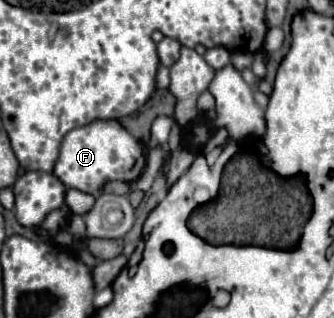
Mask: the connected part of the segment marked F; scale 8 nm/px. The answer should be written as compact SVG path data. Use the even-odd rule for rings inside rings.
M95 121L65 135L55 165L55 175L65 181L67 187L95 195L107 181L135 181L139 175L139 161L143 163L143 151L139 151L139 143L119 121Z

